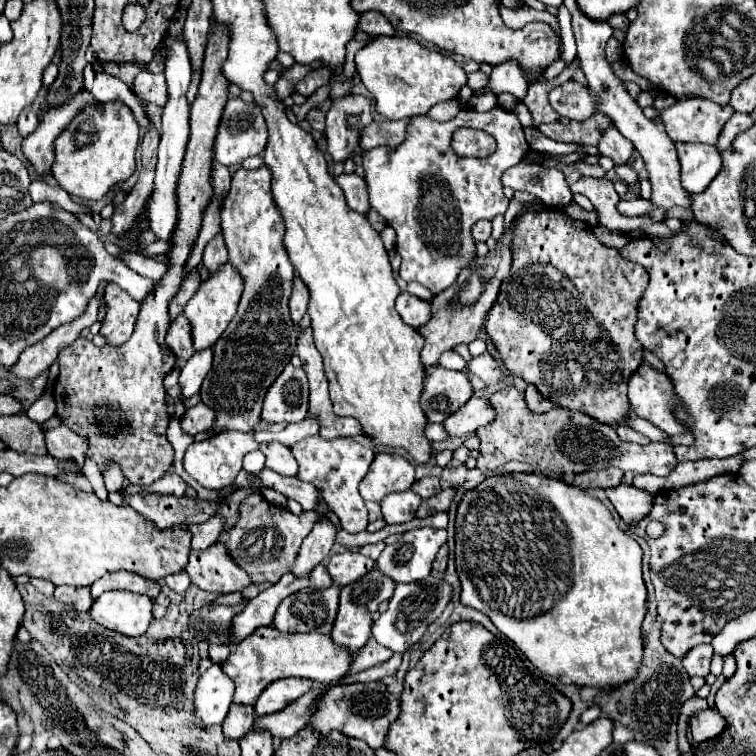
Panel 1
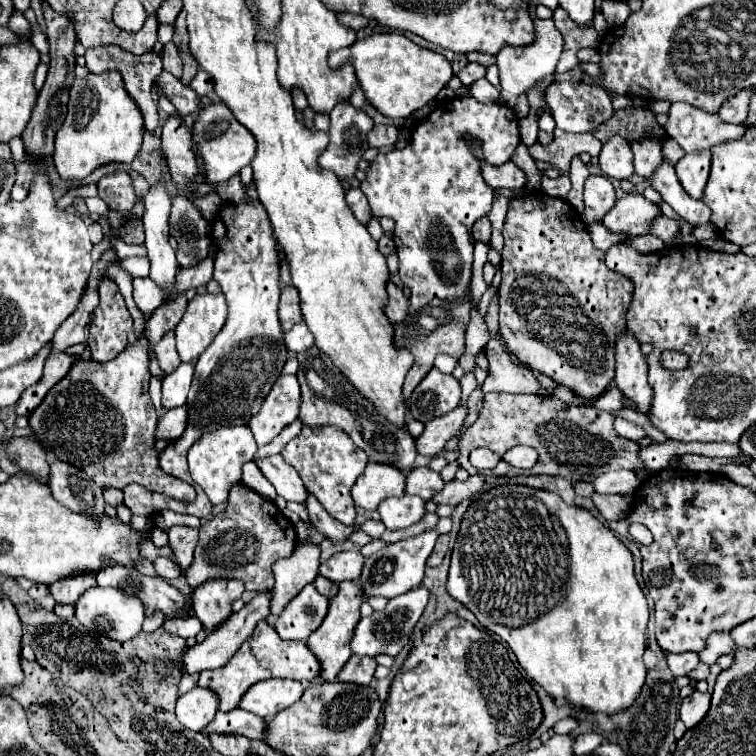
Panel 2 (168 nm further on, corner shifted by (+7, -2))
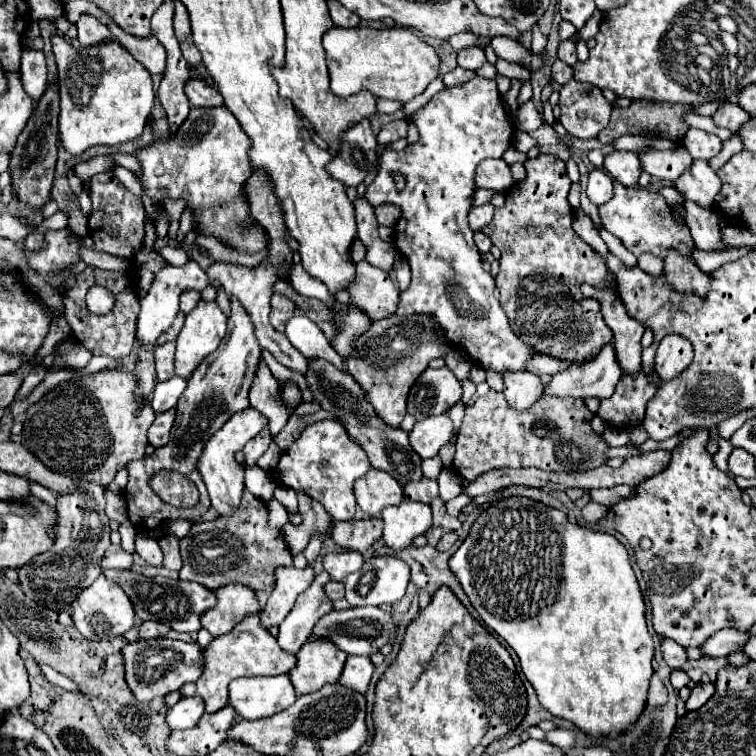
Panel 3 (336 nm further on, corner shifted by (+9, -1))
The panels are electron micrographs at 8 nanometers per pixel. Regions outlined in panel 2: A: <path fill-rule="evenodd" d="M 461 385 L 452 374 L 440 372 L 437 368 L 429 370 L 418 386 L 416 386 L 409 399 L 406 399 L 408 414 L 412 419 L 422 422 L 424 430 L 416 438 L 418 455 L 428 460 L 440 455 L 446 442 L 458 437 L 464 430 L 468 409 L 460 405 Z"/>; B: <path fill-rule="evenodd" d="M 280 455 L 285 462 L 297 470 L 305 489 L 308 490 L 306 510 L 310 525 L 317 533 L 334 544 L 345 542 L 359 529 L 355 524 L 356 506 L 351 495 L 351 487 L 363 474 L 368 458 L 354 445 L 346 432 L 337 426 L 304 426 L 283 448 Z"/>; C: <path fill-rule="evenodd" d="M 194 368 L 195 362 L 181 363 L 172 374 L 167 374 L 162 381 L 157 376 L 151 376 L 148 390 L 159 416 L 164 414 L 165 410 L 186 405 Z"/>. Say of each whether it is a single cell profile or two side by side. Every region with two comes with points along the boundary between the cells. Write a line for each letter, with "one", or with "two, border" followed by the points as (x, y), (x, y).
A: two, border (460, 405), (447, 413), (433, 417), (424, 425)
B: two, border (308, 493), (339, 521), (346, 525), (354, 525)
C: two, border (162, 381), (160, 404), (164, 410)

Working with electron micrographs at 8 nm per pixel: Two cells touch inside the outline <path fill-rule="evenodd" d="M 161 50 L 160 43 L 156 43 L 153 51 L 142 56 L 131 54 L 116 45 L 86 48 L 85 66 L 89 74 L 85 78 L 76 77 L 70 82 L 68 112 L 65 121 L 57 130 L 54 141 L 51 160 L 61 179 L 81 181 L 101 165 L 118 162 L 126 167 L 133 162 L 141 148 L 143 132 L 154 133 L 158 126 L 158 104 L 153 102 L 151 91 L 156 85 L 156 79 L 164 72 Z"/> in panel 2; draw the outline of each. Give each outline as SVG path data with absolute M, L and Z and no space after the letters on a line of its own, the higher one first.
M156 43L153 51L146 52L142 56L131 54L116 45L101 45L86 48L85 50L85 66L92 73L106 72L109 70L118 70L124 84L131 98L134 98L135 103L140 106L141 113L143 114L144 125L146 132L154 133L158 126L158 104L153 102L151 91L156 85L156 79L163 73L163 63L161 55L162 45Z
M89 71L85 78L76 77L70 82L67 109L51 159L61 179L81 181L101 165L118 162L126 167L133 162L142 145L145 125L140 106L131 98L120 71Z

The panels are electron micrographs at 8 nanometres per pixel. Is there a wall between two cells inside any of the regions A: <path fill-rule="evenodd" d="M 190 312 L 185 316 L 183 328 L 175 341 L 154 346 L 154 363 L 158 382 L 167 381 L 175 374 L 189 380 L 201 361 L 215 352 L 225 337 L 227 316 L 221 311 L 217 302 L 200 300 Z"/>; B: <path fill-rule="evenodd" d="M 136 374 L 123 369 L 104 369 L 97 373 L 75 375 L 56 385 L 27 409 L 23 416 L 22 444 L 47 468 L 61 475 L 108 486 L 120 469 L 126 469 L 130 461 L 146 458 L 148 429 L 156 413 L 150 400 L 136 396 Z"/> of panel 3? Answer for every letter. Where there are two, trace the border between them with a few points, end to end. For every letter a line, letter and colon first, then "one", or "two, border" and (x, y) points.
A: two, border (174, 341), (173, 369), (176, 373)
B: one

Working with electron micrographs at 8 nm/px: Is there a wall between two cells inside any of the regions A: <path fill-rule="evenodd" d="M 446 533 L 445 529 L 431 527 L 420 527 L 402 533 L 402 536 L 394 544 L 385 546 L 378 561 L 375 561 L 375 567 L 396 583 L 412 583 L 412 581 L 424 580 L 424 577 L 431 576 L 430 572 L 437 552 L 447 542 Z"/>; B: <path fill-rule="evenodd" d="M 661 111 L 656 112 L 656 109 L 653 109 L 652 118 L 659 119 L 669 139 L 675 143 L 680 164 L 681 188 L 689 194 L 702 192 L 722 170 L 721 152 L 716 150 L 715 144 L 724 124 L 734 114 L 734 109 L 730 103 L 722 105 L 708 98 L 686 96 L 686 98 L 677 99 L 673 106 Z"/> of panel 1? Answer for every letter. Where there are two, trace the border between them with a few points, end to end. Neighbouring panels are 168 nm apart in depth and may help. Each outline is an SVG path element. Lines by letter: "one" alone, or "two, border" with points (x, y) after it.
A: one
B: two, border (674, 142), (683, 141), (714, 145)

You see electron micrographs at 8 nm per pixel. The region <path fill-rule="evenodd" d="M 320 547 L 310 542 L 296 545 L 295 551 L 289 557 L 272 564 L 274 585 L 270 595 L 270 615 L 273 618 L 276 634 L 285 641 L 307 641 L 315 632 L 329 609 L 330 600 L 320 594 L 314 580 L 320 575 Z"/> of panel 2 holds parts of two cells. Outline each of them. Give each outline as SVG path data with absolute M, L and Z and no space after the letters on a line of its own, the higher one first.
M310 542L296 545L289 557L272 564L274 585L270 595L271 618L280 617L283 609L303 591L303 587L314 583L319 568L320 547Z
M315 583L308 584L283 609L281 616L274 618L276 634L285 641L307 641L327 616L329 603L330 600L317 591Z

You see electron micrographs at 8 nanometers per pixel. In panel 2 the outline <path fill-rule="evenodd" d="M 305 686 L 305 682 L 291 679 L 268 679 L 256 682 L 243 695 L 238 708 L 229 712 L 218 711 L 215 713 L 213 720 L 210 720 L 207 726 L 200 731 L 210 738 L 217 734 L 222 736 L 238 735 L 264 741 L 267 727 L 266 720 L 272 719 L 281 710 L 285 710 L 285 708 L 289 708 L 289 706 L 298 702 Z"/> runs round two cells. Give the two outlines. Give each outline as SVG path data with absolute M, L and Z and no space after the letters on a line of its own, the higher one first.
M291 679L261 680L250 686L238 707L266 721L298 702L305 686L305 682Z
M242 708L229 712L218 711L213 720L200 730L206 737L219 735L238 735L264 741L267 723L264 718L258 718Z

